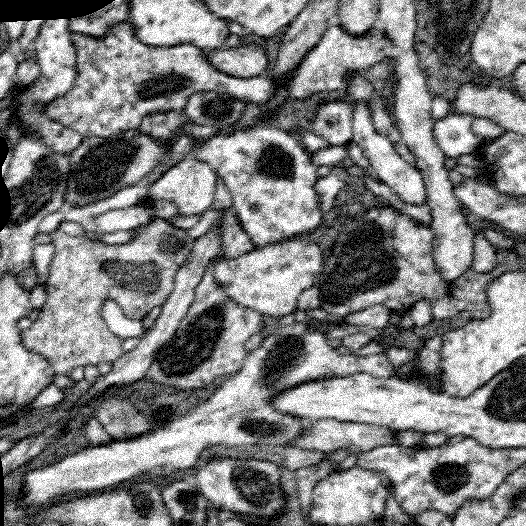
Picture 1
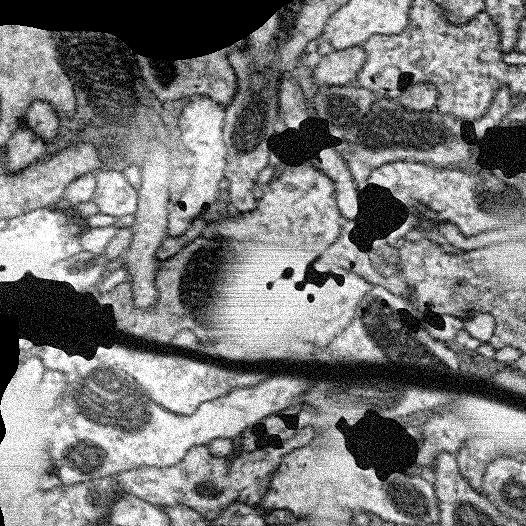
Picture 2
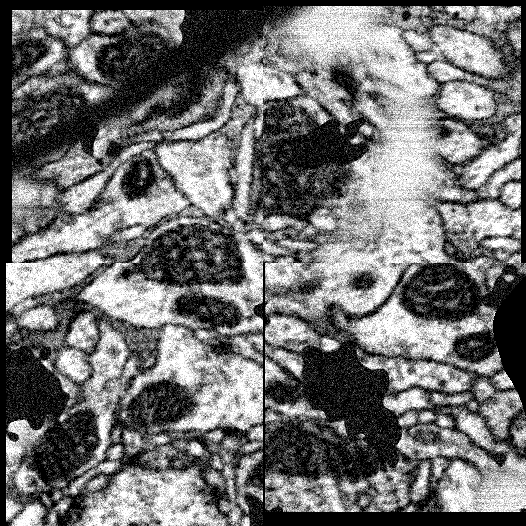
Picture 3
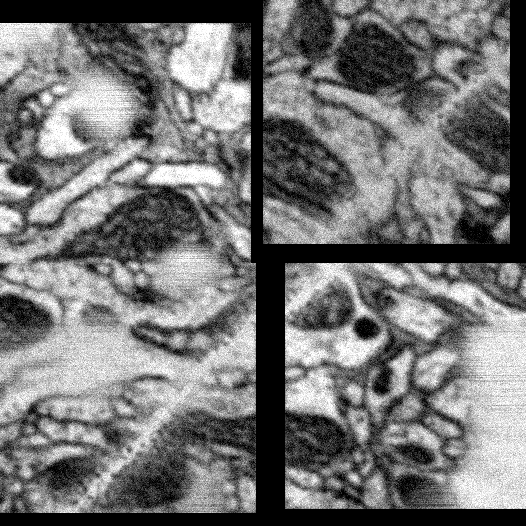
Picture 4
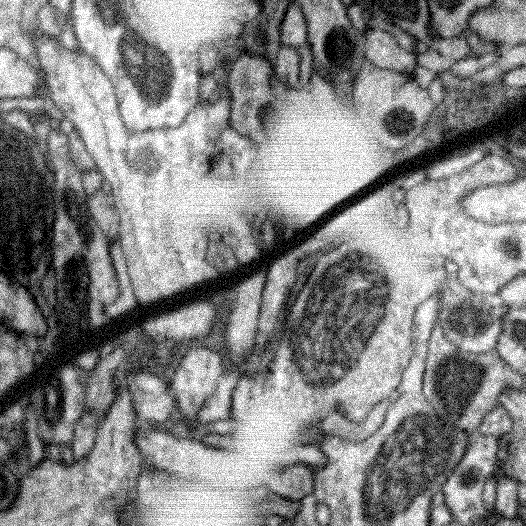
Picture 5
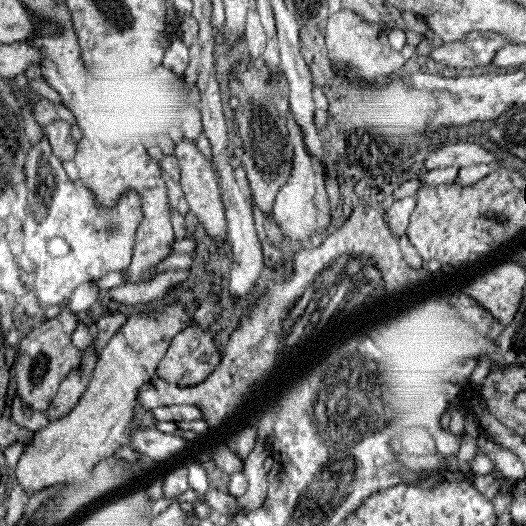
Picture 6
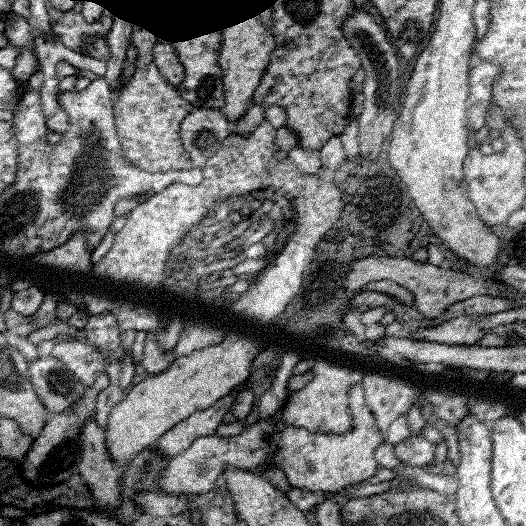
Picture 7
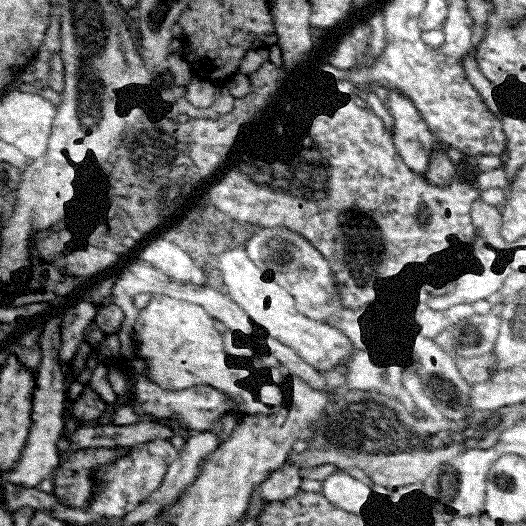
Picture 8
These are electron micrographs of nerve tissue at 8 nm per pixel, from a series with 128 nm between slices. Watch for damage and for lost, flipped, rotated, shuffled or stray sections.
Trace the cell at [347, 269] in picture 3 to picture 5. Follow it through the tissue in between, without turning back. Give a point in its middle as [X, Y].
[153, 177]

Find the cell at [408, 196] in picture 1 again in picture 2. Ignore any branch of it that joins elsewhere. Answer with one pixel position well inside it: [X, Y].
[201, 124]

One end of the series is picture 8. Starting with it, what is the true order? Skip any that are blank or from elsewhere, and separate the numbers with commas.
8, 7, 6, 5, 4, 3, 2, 1

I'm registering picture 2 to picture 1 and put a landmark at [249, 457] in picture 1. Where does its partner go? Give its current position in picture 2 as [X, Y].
[407, 422]

